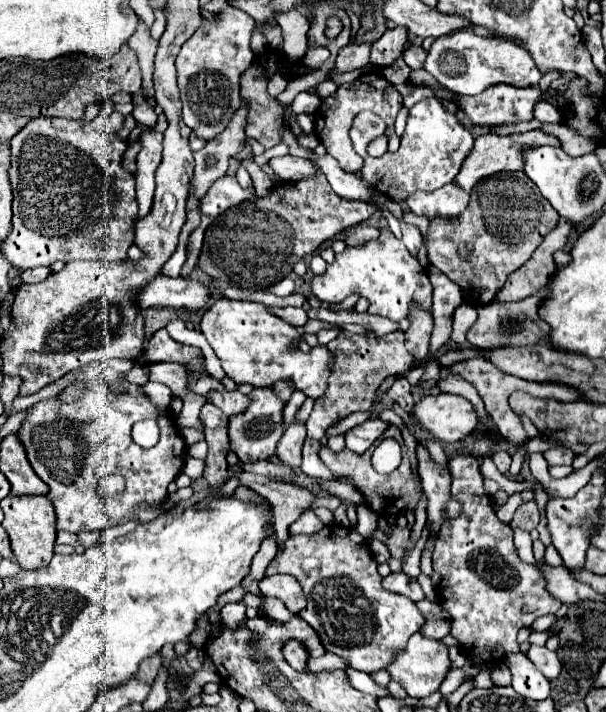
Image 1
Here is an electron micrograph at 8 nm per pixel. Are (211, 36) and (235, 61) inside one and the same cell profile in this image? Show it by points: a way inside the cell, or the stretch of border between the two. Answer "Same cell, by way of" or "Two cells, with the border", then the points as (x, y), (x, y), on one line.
Same cell, by way of (227, 54)

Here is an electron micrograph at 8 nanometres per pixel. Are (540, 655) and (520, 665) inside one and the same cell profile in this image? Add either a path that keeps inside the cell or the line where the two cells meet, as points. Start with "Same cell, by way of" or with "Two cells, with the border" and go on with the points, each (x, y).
Two cells, with the border (527, 655), (527, 657), (532, 661), (532, 664), (535, 666), (535, 669), (538, 669), (549, 681), (552, 682)

